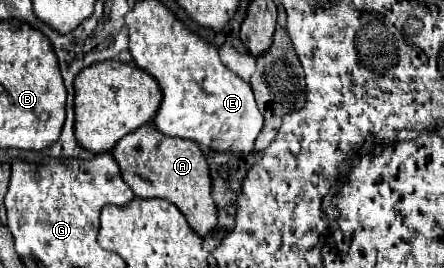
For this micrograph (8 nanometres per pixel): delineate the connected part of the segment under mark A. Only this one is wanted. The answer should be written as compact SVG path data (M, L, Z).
M151 123L139 127L137 131L123 137L115 149L113 157L121 167L123 181L133 189L133 193L141 199L159 197L167 199L185 215L187 223L199 233L207 237L217 225L217 203L211 197L211 175L209 165L197 143L185 139L171 139L167 135L159 135Z

